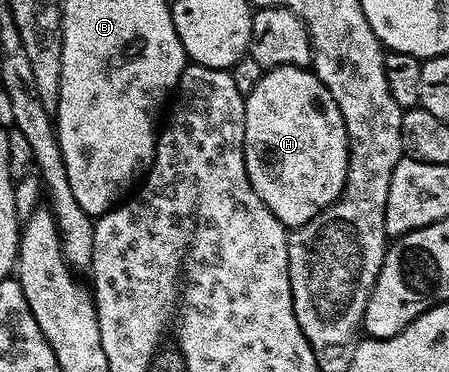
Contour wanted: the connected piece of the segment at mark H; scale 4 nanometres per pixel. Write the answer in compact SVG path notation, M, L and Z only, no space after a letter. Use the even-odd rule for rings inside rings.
M274 66L266 69L262 73L259 84L255 84L253 91L245 95L245 167L247 168L247 176L251 180L251 188L255 188L255 192L259 196L259 200L263 200L263 204L267 204L267 208L271 208L273 215L287 228L296 228L307 224L307 220L311 220L321 210L325 210L331 205L345 187L349 171L349 137L345 131L343 116L338 112L339 104L331 102L329 110L324 109L327 97L324 84L319 81L312 69L304 66Z

